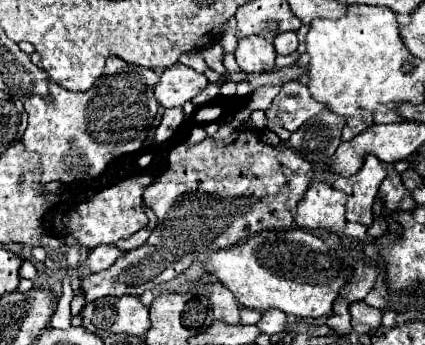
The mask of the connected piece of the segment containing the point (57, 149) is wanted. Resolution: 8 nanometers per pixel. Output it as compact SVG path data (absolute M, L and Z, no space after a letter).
M108 57L102 77L86 93L72 93L52 83L54 103L30 97L24 103L28 129L22 143L42 157L42 181L84 183L96 179L106 165L122 155L138 151L156 117L154 85L160 77L146 67L128 65L118 57Z

